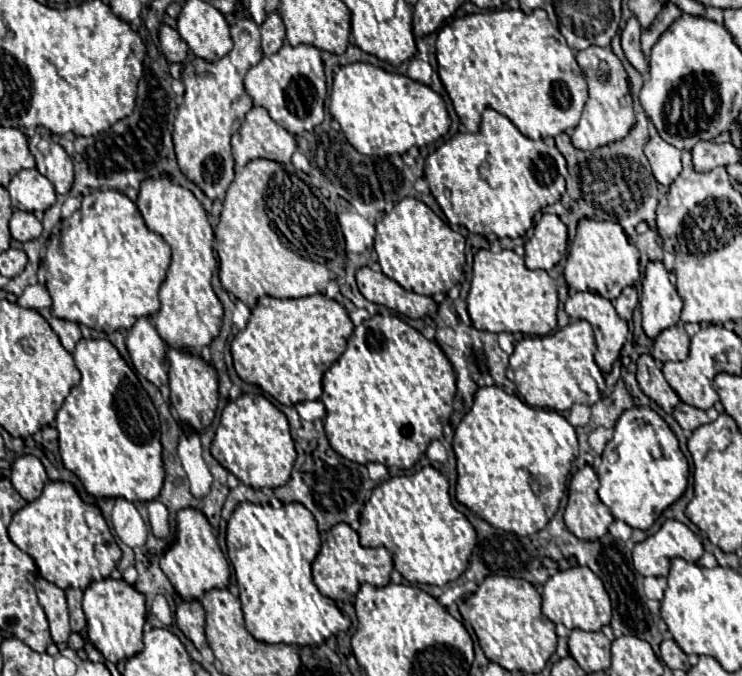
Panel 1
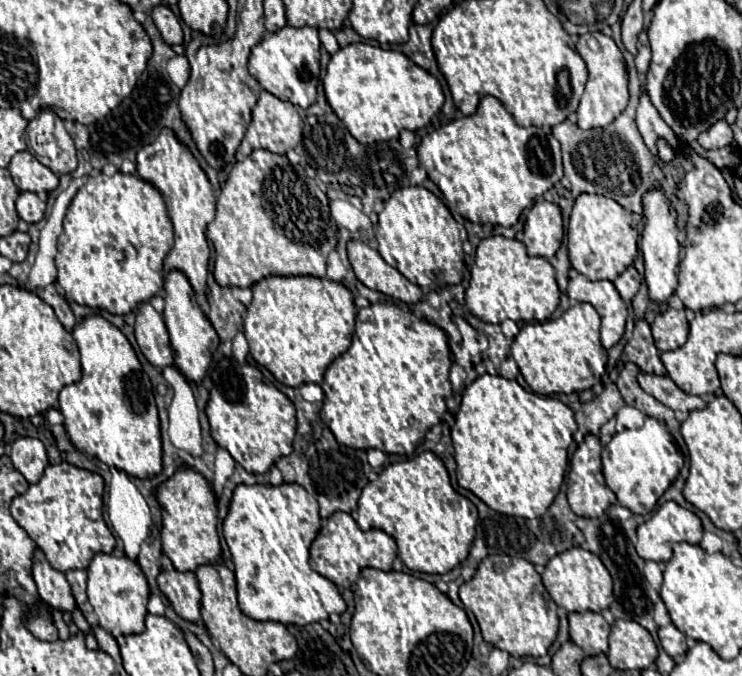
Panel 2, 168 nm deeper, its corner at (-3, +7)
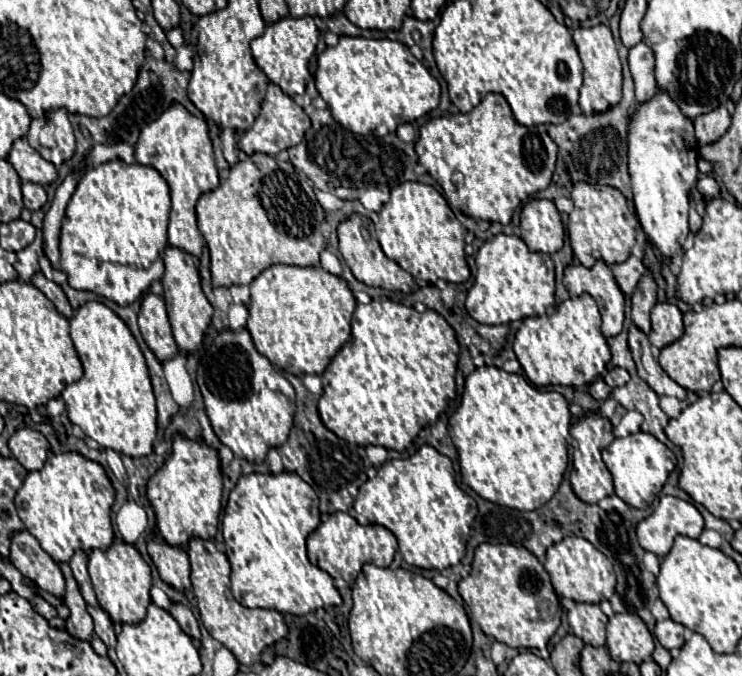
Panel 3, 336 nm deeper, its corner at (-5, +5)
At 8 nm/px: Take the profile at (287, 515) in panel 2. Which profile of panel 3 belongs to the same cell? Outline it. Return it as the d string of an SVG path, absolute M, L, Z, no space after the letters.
M297 473L261 475L239 479L229 495L221 533L231 563L231 591L237 603L249 609L307 615L321 607L341 605L333 579L307 559L307 537L319 527L319 499Z

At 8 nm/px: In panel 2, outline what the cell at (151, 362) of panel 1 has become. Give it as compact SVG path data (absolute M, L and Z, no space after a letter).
M141 303L135 323L137 343L147 357L147 361L159 369L173 365L173 349L169 343L169 333L163 323L161 313L157 313L151 303Z

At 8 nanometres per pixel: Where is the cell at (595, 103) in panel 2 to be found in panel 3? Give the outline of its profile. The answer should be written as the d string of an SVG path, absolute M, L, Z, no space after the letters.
M597 25L591 29L575 29L573 41L579 49L579 57L585 67L585 71L583 71L585 81L583 81L581 97L579 97L581 111L585 115L595 115L595 113L603 113L603 111L615 107L615 103L619 103L619 99L621 99L623 73L621 73L621 61L619 61L619 53L617 53L617 45L613 41L611 29L607 25Z

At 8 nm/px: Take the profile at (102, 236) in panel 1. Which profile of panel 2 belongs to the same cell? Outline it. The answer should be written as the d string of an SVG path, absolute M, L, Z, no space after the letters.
M117 171L111 177L105 173L89 175L69 205L69 219L67 213L63 219L63 235L59 237L59 253L55 257L55 265L59 269L57 283L63 287L69 301L125 315L139 303L149 301L153 295L163 291L163 259L171 245L173 225L163 195L153 183L141 179L137 173L127 175Z

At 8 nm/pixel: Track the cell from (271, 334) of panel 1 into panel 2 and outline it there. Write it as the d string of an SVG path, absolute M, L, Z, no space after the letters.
M269 275L257 281L251 291L253 301L243 323L251 357L283 385L321 383L329 363L351 345L357 315L351 291L343 283L311 275Z

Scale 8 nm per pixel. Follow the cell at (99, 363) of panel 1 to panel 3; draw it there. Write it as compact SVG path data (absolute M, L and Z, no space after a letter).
M89 301L83 307L79 307L75 317L71 319L71 339L79 353L83 369L85 369L85 375L79 381L67 385L61 393L61 397L67 405L71 423L79 425L83 429L83 433L87 437L91 437L93 441L97 441L99 449L103 449L103 451L113 449L113 451L123 453L133 459L147 457L149 453L153 453L153 441L157 435L157 409L155 409L153 387L151 387L149 371L145 365L145 357L143 357L135 337L127 329L127 325L103 303Z

